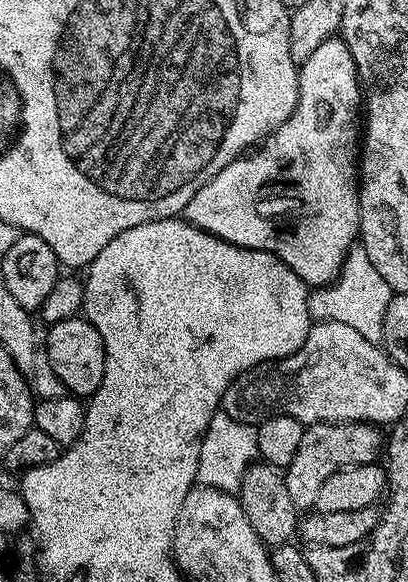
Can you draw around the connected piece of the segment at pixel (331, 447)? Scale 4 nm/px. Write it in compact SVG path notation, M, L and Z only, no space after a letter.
M344 422L341 424L313 424L304 427L301 447L293 457L293 462L282 473L285 489L289 492L290 501L298 510L311 510L315 507L317 490L333 473L341 468L350 468L353 464L374 464L380 459L385 448L385 436L376 425L370 422Z

